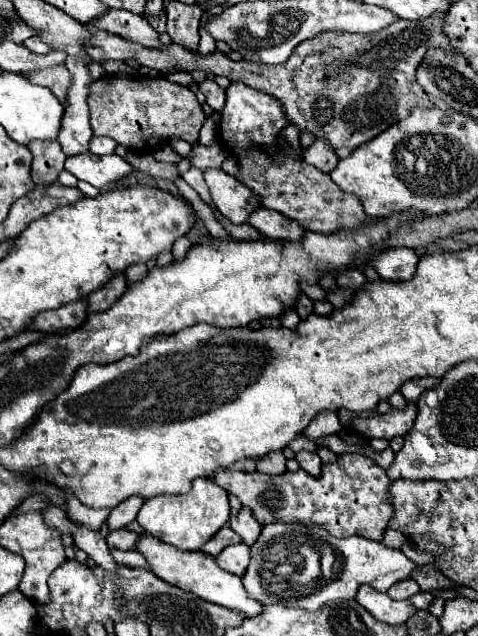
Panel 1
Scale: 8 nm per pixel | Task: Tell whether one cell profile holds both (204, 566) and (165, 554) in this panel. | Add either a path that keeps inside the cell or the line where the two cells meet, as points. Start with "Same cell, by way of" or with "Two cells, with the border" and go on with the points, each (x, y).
Same cell, by way of (188, 568)

